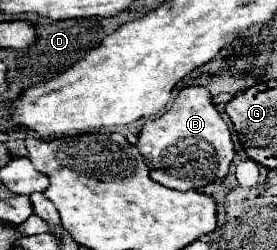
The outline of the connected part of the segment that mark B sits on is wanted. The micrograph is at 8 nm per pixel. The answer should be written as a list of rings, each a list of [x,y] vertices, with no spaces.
[[[184,87],[178,97],[174,99],[172,107],[158,119],[150,119],[138,133],[138,151],[142,153],[146,165],[150,167],[150,179],[176,191],[190,191],[202,189],[208,183],[216,183],[226,177],[228,167],[234,159],[234,145],[230,137],[230,129],[220,117],[218,109],[212,105],[212,97],[204,87]]]

